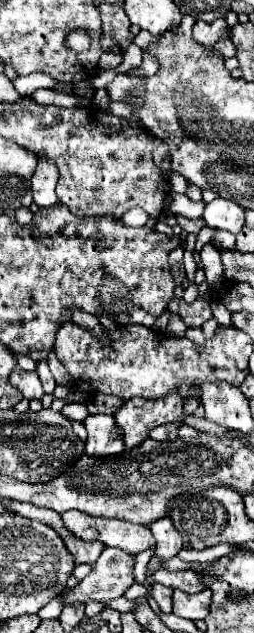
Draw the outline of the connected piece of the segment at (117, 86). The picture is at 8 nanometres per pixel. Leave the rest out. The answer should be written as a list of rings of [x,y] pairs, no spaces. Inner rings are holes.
[[[118,75],[112,83],[106,85],[108,89],[108,95],[112,101],[126,101],[126,93],[130,91],[130,87],[138,85],[138,77],[124,77],[124,75]]]

